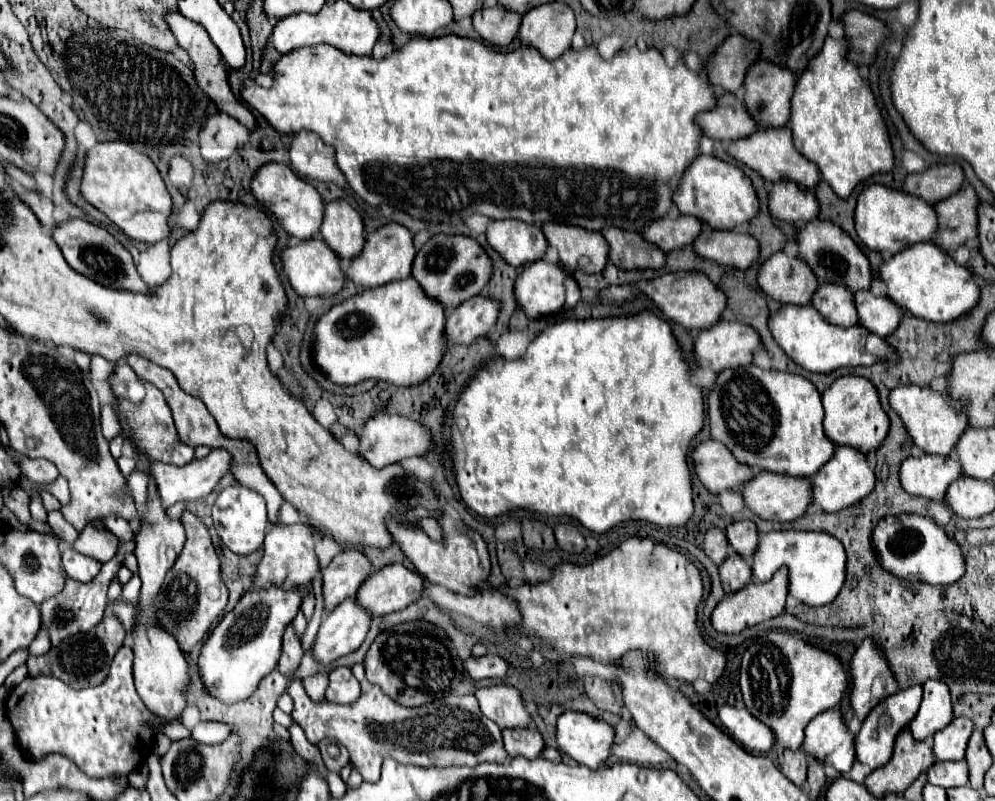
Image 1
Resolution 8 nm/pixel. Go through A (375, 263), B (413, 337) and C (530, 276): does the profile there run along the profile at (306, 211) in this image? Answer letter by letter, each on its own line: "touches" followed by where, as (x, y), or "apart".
A: apart
B: apart
C: apart

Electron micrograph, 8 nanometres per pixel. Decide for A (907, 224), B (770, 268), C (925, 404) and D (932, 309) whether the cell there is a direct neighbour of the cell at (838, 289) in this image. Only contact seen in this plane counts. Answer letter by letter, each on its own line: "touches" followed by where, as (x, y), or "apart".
A: apart
B: touches (814, 292)
C: apart
D: apart

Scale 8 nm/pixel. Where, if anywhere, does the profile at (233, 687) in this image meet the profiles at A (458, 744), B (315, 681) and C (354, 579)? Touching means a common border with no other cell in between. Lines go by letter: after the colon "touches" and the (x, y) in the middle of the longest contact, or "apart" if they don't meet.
A: touches (282, 644)
B: apart
C: apart

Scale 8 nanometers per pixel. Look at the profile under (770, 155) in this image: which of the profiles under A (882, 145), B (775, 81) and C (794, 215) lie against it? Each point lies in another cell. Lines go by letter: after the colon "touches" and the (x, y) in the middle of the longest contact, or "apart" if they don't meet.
A: touches (806, 157)
B: touches (772, 126)
C: touches (795, 182)

